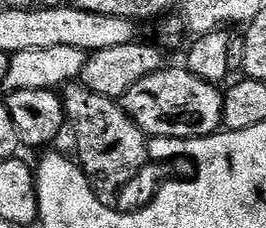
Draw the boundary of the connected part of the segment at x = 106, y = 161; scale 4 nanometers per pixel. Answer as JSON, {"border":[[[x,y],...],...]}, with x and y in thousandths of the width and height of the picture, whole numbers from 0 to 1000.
{"border":[[[323,395],[241,408],[244,500],[256,539],[274,544],[274,596],[289,610],[286,715],[301,719],[342,833],[387,895],[421,899],[425,873],[526,763],[545,737],[545,697],[560,684],[560,632],[545,579],[470,491],[466,469],[436,434],[391,425]]]}

